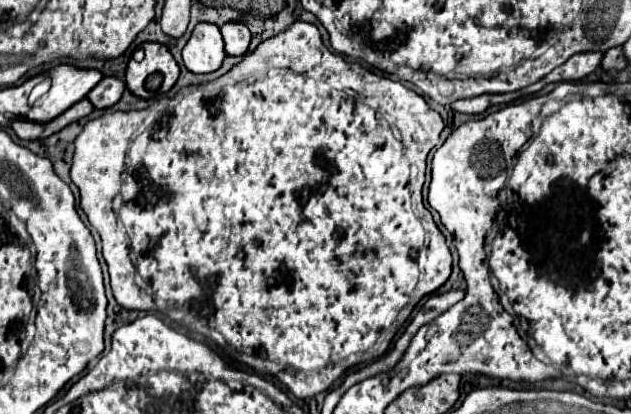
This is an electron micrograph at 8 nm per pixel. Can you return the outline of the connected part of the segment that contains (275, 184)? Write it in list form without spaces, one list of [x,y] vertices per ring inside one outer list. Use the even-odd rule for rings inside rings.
[[[295,20],[277,36],[263,40],[253,52],[247,52],[239,64],[235,64],[225,76],[221,76],[219,82],[237,82],[237,84],[231,84],[231,86],[217,84],[217,88],[203,86],[185,94],[177,94],[175,98],[161,98],[145,110],[105,112],[99,118],[89,120],[85,128],[87,148],[83,148],[83,130],[75,138],[71,180],[81,190],[81,208],[85,210],[89,222],[101,234],[103,258],[109,266],[109,276],[111,276],[111,290],[115,300],[123,308],[153,312],[153,310],[177,310],[177,308],[183,308],[185,304],[187,306],[185,310],[177,310],[181,314],[177,316],[171,314],[175,322],[185,326],[189,332],[197,332],[215,342],[229,342],[237,352],[253,356],[255,358],[251,360],[253,368],[263,376],[277,378],[295,398],[313,398],[321,392],[327,392],[333,386],[333,382],[348,370],[341,362],[346,360],[349,368],[364,363],[364,354],[361,352],[367,352],[371,346],[383,339],[382,336],[389,332],[385,330],[391,328],[395,318],[395,325],[398,327],[407,320],[412,310],[404,310],[403,306],[409,302],[409,298],[411,298],[410,304],[419,302],[423,296],[441,288],[447,282],[447,274],[451,274],[451,252],[430,210],[424,205],[422,197],[426,159],[431,148],[435,148],[439,142],[443,120],[441,120],[441,114],[433,110],[425,102],[425,98],[415,90],[409,90],[403,84],[393,82],[391,78],[379,76],[363,68],[361,64],[345,62],[339,54],[331,52],[323,44],[319,28],[303,20]],[[165,100],[169,102],[169,112],[175,112],[173,120],[169,122],[169,130],[167,130],[169,134],[165,134]]]

